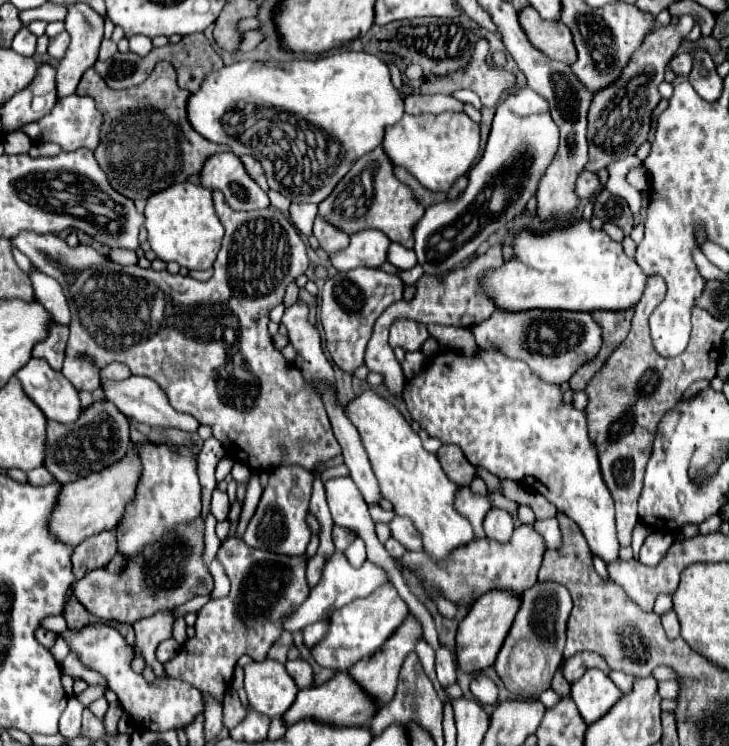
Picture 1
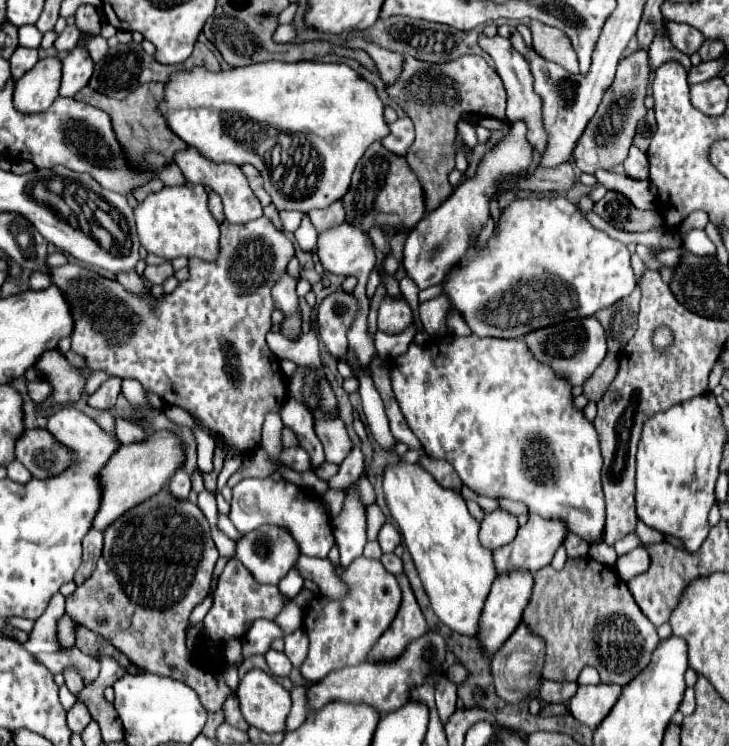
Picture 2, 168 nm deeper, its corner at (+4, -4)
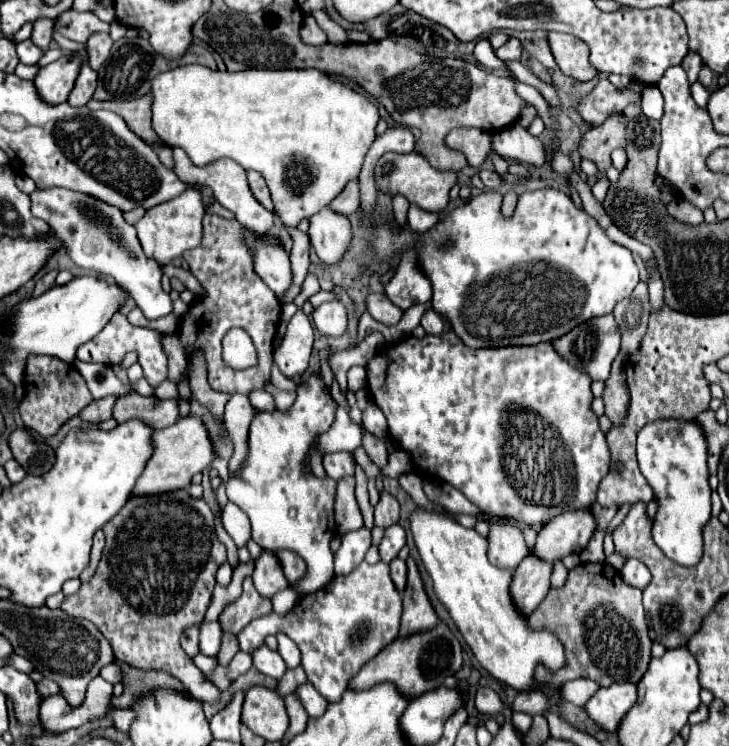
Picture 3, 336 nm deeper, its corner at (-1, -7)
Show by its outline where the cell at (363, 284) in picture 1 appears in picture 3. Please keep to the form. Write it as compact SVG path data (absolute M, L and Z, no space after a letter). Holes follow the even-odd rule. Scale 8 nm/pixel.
M340 300L324 302L320 308L312 312L312 320L320 334L340 338L348 326L348 312Z

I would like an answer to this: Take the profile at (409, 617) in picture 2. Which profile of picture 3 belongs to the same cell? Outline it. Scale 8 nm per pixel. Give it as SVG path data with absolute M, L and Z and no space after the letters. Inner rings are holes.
M408 558L406 562L408 562L408 582L402 592L404 614L402 614L402 622L400 622L400 636L418 634L418 632L436 628L436 624L438 624L436 612L424 592L424 584L420 580L416 562L412 558Z

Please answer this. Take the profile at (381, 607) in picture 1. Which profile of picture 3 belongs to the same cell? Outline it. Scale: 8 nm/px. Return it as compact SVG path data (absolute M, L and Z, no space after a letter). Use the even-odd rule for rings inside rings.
M362 562L350 574L334 576L318 592L302 596L288 614L281 616L272 612L252 620L236 638L242 652L254 652L264 644L264 638L286 628L288 636L302 652L302 666L308 680L328 702L338 702L346 690L348 678L386 648L386 644L398 638L400 616L402 596L390 578L388 564L378 562L370 566Z

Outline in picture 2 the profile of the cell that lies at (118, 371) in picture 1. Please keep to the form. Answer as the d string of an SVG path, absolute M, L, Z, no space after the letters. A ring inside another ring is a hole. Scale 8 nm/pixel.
M111 377L93 395L87 397L87 405L93 407L93 409L111 409L117 403L119 391L121 391L121 379L119 377Z

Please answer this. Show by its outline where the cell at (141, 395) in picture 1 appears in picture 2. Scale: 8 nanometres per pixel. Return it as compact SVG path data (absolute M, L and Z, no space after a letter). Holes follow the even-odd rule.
M123 379L123 393L133 405L147 405L145 389L137 379Z

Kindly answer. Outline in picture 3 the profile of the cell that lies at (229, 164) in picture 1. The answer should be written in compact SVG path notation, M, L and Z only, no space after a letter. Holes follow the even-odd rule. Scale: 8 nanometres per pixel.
M172 148L172 150L174 150L174 162L176 162L174 172L178 174L178 178L180 178L182 182L188 182L188 184L198 182L198 184L204 184L204 186L212 188L214 198L216 198L226 210L230 210L230 212L234 214L234 218L236 218L242 226L246 226L246 228L250 228L250 230L254 230L254 232L260 232L260 234L262 234L262 232L268 232L268 230L272 228L272 212L268 212L266 208L262 208L262 204L258 204L258 200L254 200L254 194L250 192L250 186L248 186L248 180L246 180L246 170L244 170L238 162L224 158L224 160L216 160L216 162L212 162L212 164L200 168L200 166L196 166L196 164L186 156L186 152L184 152L182 148Z

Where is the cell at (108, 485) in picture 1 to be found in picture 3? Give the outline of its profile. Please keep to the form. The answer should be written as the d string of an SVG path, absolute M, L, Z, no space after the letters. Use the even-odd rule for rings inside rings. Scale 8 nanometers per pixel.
M186 416L178 420L176 424L156 430L152 434L152 456L146 462L144 472L140 474L132 496L146 496L146 494L158 494L158 492L172 492L180 488L190 486L190 478L196 472L202 472L214 458L212 444L208 440L208 434L196 416Z

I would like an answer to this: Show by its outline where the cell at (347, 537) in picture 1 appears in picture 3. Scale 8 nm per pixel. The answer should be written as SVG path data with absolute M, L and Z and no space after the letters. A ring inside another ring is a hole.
M320 372L310 374L310 378L298 386L298 398L294 406L288 412L276 410L274 414L270 412L258 412L250 424L250 454L244 466L228 480L228 500L240 506L246 514L251 524L251 539L268 550L278 550L286 548L292 552L298 552L306 560L306 576L292 584L292 588L300 592L316 592L318 588L326 586L334 578L334 552L330 548L332 538L336 536L336 522L334 522L334 488L336 480L332 478L316 478L310 474L304 474L304 456L308 452L308 446L312 440L326 432L336 414L336 400L332 398L328 386L324 384Z

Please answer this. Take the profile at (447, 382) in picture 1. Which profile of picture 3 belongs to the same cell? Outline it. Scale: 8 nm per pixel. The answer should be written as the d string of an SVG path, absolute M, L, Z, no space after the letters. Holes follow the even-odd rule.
M446 330L440 336L424 336L422 340L410 336L402 342L392 344L388 350L378 352L368 362L368 386L372 392L374 402L384 412L388 420L388 432L400 442L400 448L412 456L414 470L422 476L438 478L458 488L470 502L474 502L486 514L506 516L516 522L524 524L546 524L554 516L562 514L564 510L590 510L596 502L596 492L602 478L608 474L610 468L610 452L604 440L604 432L598 426L598 416L592 412L592 392L590 392L590 376L586 372L576 370L570 366L562 356L552 348L550 342L540 342L534 346L502 346L502 348L466 348L462 340L458 340L454 330Z

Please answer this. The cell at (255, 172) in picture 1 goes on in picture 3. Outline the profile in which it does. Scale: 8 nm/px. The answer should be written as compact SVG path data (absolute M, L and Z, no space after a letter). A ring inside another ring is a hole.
M250 170L248 172L248 184L250 184L250 190L252 190L252 194L256 196L256 200L266 208L266 210L274 210L274 206L272 206L272 200L270 200L270 192L268 192L268 186L266 186L266 182L264 182L264 178L262 178L262 174L260 172L254 172L254 170Z

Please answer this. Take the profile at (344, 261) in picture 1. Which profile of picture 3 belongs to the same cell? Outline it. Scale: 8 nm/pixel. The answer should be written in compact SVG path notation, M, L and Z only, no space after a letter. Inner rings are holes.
M324 208L310 218L308 236L318 258L324 264L336 264L352 244L352 224L346 216Z

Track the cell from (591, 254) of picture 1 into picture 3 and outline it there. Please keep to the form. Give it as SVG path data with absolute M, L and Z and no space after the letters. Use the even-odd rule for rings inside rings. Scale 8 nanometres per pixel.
M486 188L468 204L452 210L444 222L436 224L424 234L414 234L406 226L398 232L392 232L388 226L378 226L374 240L370 242L370 252L386 260L404 246L420 250L422 270L434 288L434 310L450 320L454 332L470 348L550 342L570 332L576 324L610 314L614 306L628 298L638 284L638 266L632 258L632 252L612 242L592 216L588 216L584 210L578 210L572 198L556 188L520 194L516 212L508 220L500 218L498 192ZM446 240L454 240L452 248L442 248Z

